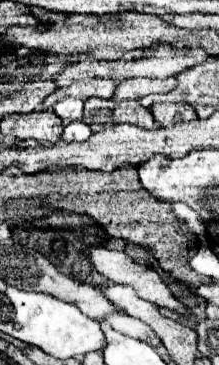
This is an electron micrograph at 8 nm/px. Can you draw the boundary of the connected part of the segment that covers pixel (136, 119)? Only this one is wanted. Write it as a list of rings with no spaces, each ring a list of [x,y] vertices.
[[[91,97],[85,101],[83,121],[93,131],[103,131],[119,123],[137,125],[141,129],[155,129],[155,119],[151,111],[145,109],[139,101],[113,101]]]

